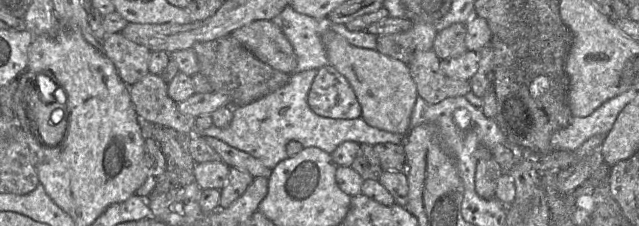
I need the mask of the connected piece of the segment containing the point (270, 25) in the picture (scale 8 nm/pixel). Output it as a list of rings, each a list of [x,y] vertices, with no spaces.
[[[272,20],[251,22],[230,34],[260,61],[285,74],[295,73],[296,55],[291,43]]]

